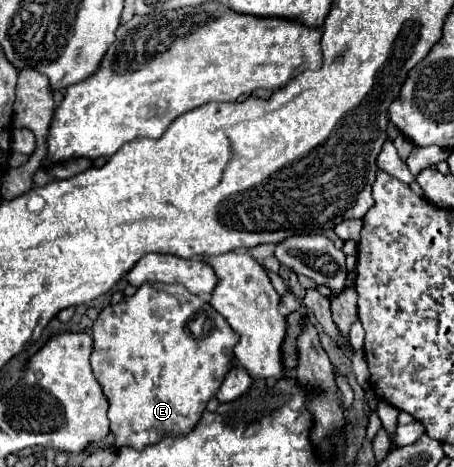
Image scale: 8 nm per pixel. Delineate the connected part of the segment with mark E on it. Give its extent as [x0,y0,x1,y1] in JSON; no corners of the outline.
[91,282,239,450]

